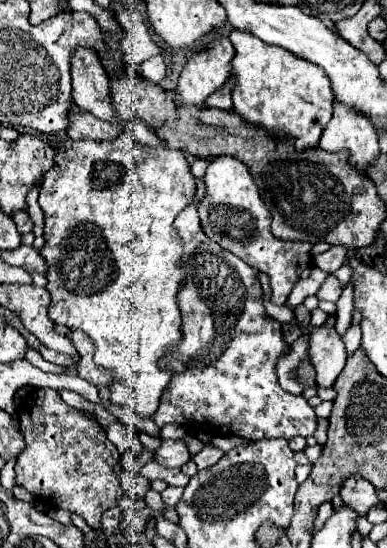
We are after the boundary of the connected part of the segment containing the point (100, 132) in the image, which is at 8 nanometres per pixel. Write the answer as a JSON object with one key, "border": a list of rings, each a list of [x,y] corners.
{"border":[[[76,104],[68,112],[68,120],[70,120],[70,124],[68,124],[66,132],[72,140],[84,140],[84,138],[88,138],[88,140],[112,140],[122,132],[118,126],[88,114],[86,110],[82,110]]]}

